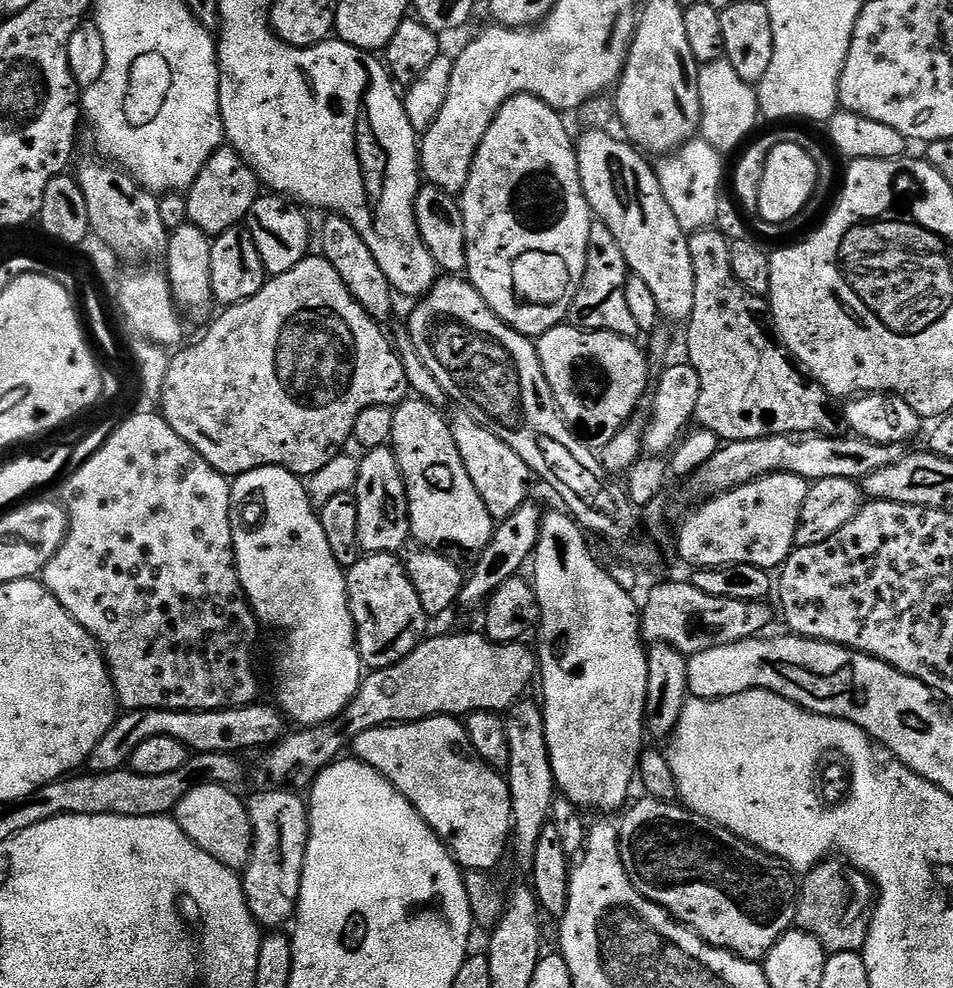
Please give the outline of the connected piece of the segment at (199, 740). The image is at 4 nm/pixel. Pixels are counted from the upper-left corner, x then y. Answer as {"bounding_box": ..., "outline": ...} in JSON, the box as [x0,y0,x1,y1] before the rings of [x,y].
{"bounding_box":[86,702,286,773],"outline":[[[253,702],[242,706],[241,708],[219,708],[218,710],[202,710],[201,712],[188,712],[186,709],[170,710],[169,708],[147,708],[146,710],[128,710],[123,713],[110,726],[110,730],[106,730],[106,734],[102,738],[102,742],[98,742],[98,746],[94,746],[94,750],[90,754],[86,765],[89,773],[93,772],[114,772],[123,769],[129,763],[134,754],[134,750],[138,750],[138,746],[142,746],[142,742],[146,742],[146,738],[174,738],[178,742],[186,745],[189,753],[199,754],[241,754],[240,752],[248,752],[251,748],[267,749],[269,746],[284,739],[286,729],[284,729],[285,713],[281,711],[275,703],[260,704],[261,702]]]}

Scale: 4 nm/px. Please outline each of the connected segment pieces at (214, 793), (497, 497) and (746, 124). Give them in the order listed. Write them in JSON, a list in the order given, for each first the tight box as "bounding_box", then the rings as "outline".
[{"bounding_box":[174,784,252,870],"outline":[[[203,784],[176,803],[174,824],[184,831],[183,839],[193,849],[205,852],[209,861],[233,870],[243,870],[252,853],[252,823],[248,817],[247,803],[232,793],[231,787],[223,784]]]},{"bounding_box":[450,414,534,521],"outline":[[[456,414],[456,417],[451,417],[450,423],[458,454],[466,466],[466,474],[470,474],[474,490],[478,490],[482,502],[486,502],[486,510],[493,521],[510,518],[510,514],[514,514],[514,510],[518,510],[518,506],[529,499],[528,483],[533,483],[534,480],[532,471],[526,466],[526,462],[522,462],[522,458],[518,458],[518,454],[514,454],[514,450],[510,450],[510,446],[506,446],[506,442],[502,442],[502,438],[490,434],[490,430],[474,422],[474,418]]]},{"bounding_box":[697,58,760,154],"outline":[[[723,58],[703,64],[697,69],[701,139],[715,148],[716,152],[727,154],[732,151],[760,120],[759,104],[755,87],[742,82],[728,60]]]}]

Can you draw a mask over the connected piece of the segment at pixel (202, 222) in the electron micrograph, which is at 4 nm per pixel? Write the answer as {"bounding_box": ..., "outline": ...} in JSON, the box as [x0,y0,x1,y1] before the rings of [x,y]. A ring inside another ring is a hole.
{"bounding_box":[187,146,262,238],"outline":[[[221,146],[202,166],[198,178],[187,189],[187,223],[193,224],[209,238],[221,236],[226,230],[243,225],[250,206],[262,194],[262,185],[252,172],[251,166],[232,149]]]}

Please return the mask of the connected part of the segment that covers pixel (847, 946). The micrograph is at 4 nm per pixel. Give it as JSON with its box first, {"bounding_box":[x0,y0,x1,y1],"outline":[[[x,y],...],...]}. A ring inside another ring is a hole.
{"bounding_box":[795,858,874,953],"outline":[[[829,858],[799,881],[795,927],[809,932],[829,953],[860,952],[874,907],[874,885],[864,873],[840,858]]]}

